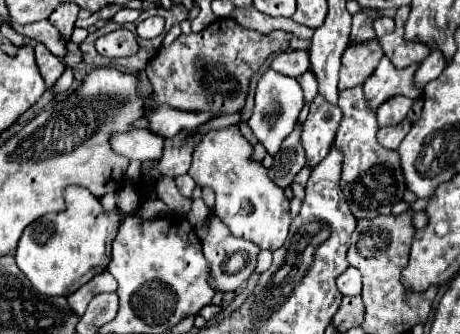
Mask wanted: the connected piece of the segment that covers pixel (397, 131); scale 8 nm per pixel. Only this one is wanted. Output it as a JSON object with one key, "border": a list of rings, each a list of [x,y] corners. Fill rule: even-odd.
{"border":[[[404,120],[400,126],[386,126],[386,128],[380,128],[378,130],[378,140],[384,148],[388,150],[396,150],[400,146],[400,142],[404,140],[404,136],[408,134],[410,130],[410,122]]]}

